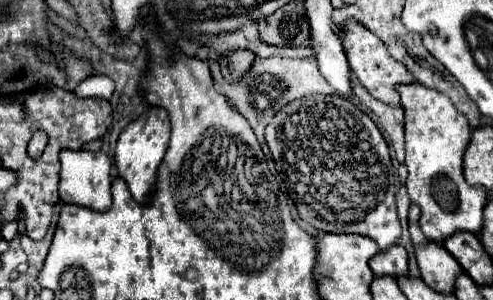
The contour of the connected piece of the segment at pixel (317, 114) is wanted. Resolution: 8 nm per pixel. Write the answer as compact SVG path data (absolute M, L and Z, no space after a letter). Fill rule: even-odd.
M307 95L285 105L265 127L265 141L271 149L275 169L287 181L289 197L299 217L325 233L357 233L371 237L379 249L387 249L401 237L395 207L395 171L387 143L371 121L351 99L341 95Z

